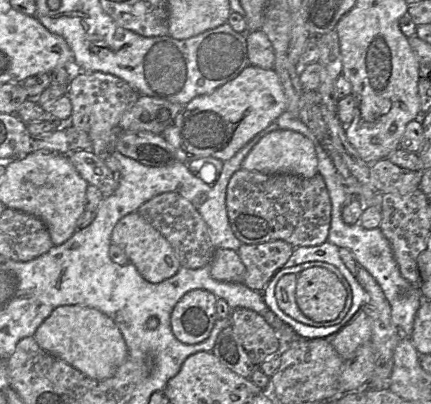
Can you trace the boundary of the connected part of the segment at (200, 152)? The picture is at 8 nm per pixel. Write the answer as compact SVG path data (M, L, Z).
M249 65L237 77L213 92L193 98L161 135L173 148L177 161L188 163L192 159L214 157L224 162L232 158L285 111L287 100L277 72L273 68L263 69Z

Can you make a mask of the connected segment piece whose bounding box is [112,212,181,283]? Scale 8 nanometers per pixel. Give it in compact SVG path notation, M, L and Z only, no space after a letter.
M138 212L129 213L118 221L112 232L112 243L124 249L130 263L150 283L160 283L171 278L181 267L171 244Z

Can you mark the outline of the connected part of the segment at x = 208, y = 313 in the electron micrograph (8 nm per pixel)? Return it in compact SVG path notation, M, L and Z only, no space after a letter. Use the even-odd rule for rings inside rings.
M202 289L186 293L171 314L175 337L184 344L197 344L208 338L216 322L217 297Z

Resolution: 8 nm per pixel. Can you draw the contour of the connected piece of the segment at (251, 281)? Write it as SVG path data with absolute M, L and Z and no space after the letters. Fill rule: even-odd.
M284 240L242 243L236 252L246 268L243 283L254 291L262 292L275 274L285 269L283 266L293 250L294 247Z

